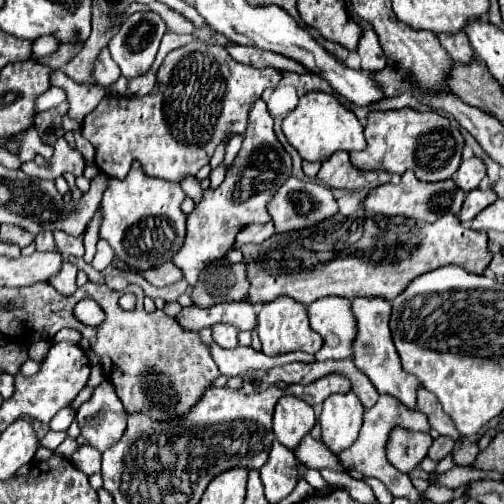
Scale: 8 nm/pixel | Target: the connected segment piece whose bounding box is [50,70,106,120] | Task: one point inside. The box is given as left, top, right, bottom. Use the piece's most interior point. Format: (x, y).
(83, 98)

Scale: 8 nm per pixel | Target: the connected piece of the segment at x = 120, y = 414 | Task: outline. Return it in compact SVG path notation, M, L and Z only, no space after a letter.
M98 386L76 414L82 438L96 450L112 448L126 432L128 414L112 386Z

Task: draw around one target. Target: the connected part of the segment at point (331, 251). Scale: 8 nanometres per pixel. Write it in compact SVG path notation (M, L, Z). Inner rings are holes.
M356 210L348 218L336 214L316 228L306 228L302 232L274 234L262 244L244 246L242 252L252 284L248 294L250 302L268 302L278 296L290 296L300 304L310 304L330 294L344 298L384 296L394 300L394 296L400 296L402 290L406 290L406 284L434 268L458 264L470 274L482 274L492 258L486 232L474 232L462 226L454 214L446 214L434 224L428 224L376 214L366 218L364 210ZM384 242L404 242L406 248L410 248L408 258L374 262L374 246L380 248Z

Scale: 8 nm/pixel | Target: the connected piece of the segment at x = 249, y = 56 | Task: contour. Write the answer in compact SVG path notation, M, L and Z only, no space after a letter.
M230 44L228 52L230 52L230 56L234 56L234 60L256 66L256 68L278 68L278 70L306 74L306 68L302 68L302 64L298 64L296 60L290 60L286 56L278 56L276 52L248 48L248 46L240 46L240 44Z

